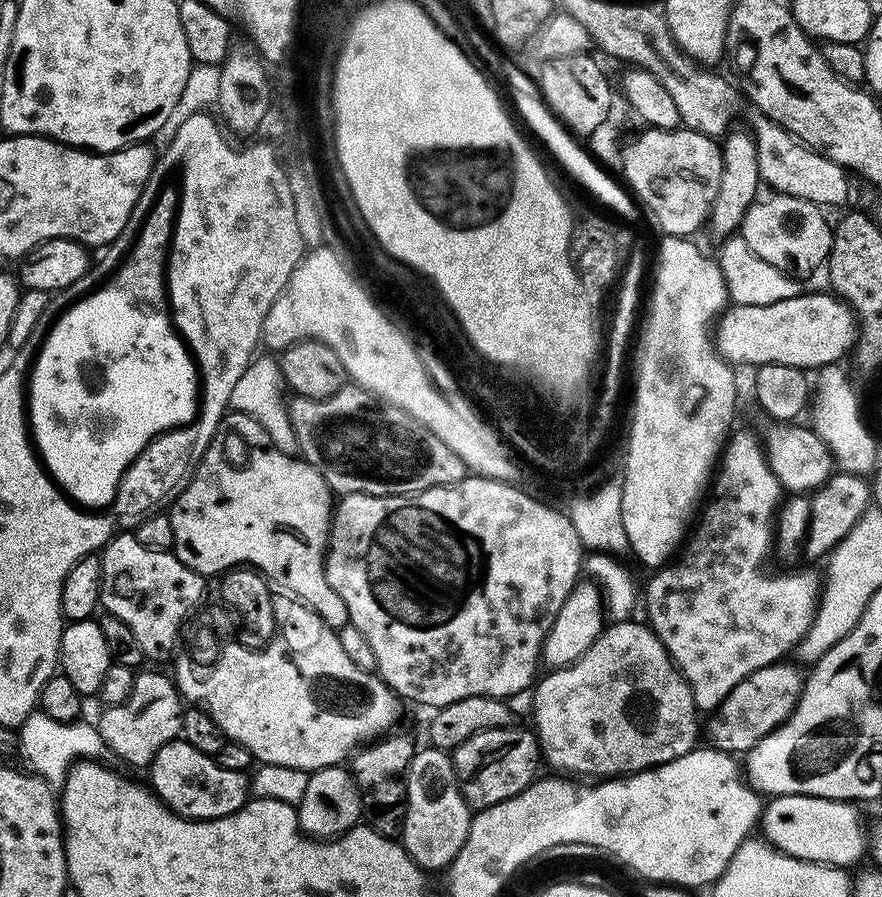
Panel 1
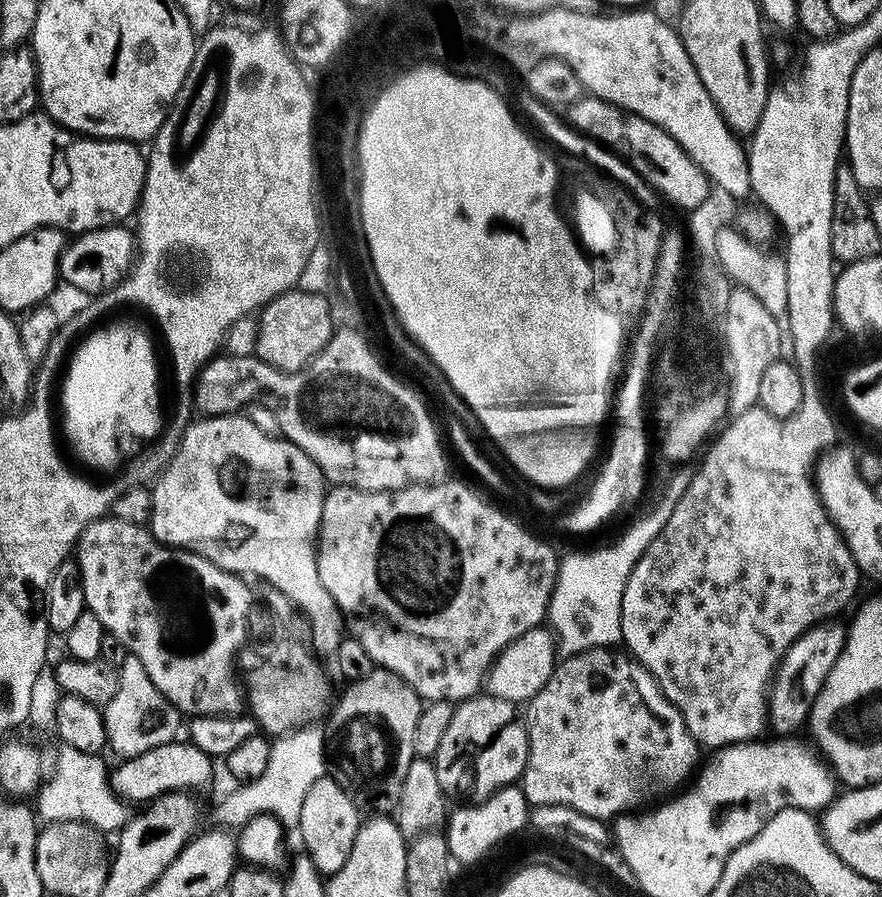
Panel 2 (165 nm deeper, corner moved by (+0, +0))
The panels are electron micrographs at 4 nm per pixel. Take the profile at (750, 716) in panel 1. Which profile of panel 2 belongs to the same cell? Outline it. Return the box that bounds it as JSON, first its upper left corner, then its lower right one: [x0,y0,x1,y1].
[766,618,848,738]

